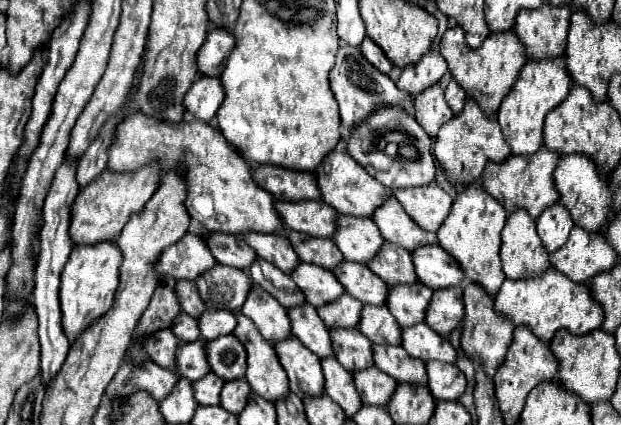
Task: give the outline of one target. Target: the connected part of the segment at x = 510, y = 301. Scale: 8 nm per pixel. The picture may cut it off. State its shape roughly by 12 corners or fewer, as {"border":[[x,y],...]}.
{"border":[[555,267],[505,279],[495,309],[545,341],[605,321],[587,283]]}

